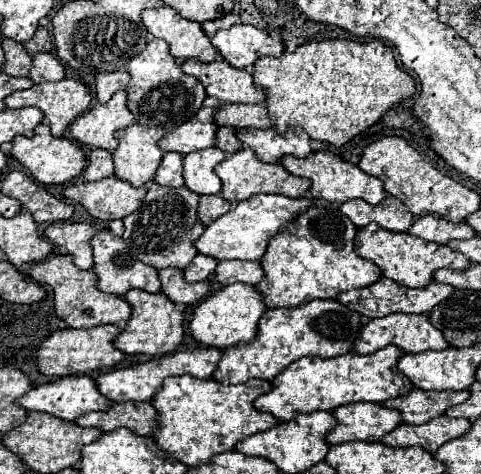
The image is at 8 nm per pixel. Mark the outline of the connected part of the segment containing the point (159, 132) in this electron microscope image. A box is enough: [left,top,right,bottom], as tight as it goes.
[112,124,164,186]

